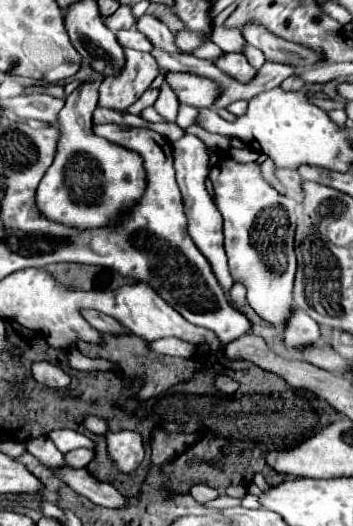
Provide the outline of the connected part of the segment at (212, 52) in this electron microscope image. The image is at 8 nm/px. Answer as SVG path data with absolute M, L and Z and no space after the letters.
M212 41L204 43L202 46L193 51L197 58L213 60L222 55L222 50Z

